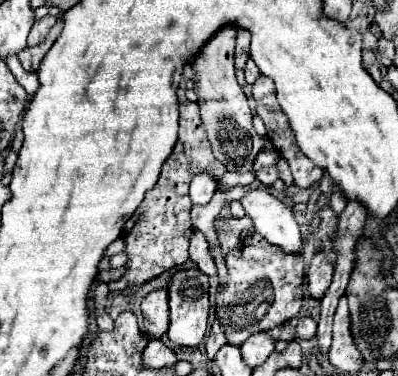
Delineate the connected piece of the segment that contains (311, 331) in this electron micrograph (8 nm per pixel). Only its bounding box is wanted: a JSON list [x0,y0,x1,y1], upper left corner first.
[295,318,317,340]

